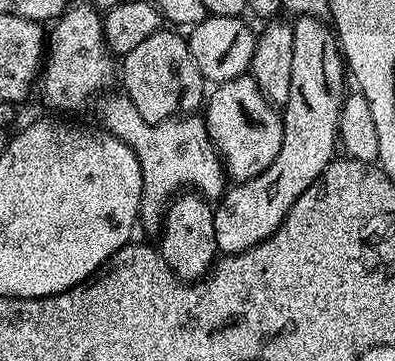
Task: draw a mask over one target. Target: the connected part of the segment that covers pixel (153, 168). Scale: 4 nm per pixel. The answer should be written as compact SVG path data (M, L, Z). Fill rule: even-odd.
M104 95L98 101L99 120L106 131L121 138L131 147L133 154L137 154L143 179L138 221L141 228L158 233L169 201L184 190L194 190L204 198L218 198L223 195L223 161L215 151L215 143L209 138L207 121L202 115L187 114L182 118L162 120L159 124L148 124L145 118L141 118L141 114L137 114L137 106L133 106L127 95L118 95Z

